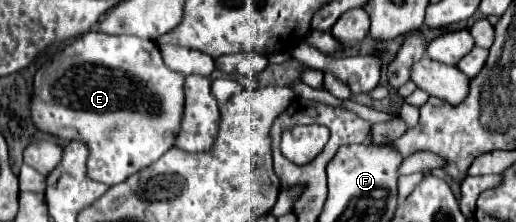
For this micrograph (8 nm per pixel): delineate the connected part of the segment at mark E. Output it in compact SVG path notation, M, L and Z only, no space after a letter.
M96 30L86 32L84 36L78 36L70 46L66 46L62 52L54 54L52 60L48 60L34 76L34 90L32 90L32 100L30 100L30 120L32 124L54 136L56 140L62 142L72 142L72 140L80 140L84 142L84 146L88 148L88 178L96 180L96 182L104 182L108 186L112 184L120 184L122 180L126 180L128 176L132 176L134 172L154 164L166 150L170 150L174 146L174 138L180 130L180 122L182 122L182 110L184 110L184 76L178 72L172 72L170 68L166 68L160 48L152 42L152 40L142 40L136 36L110 36L110 34L102 34Z

